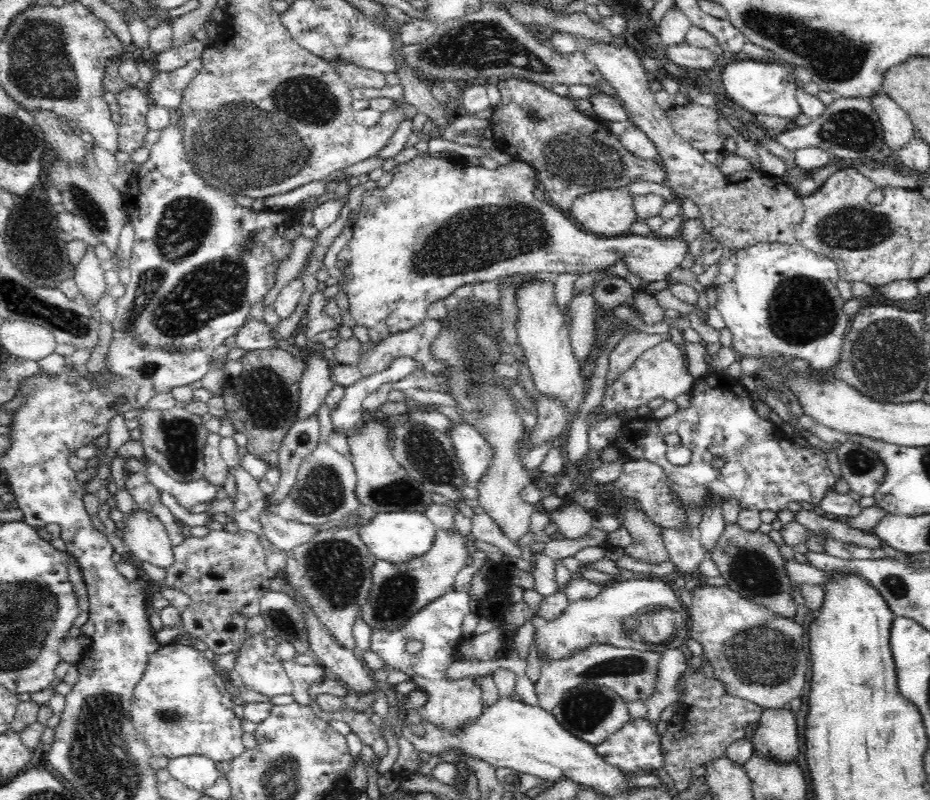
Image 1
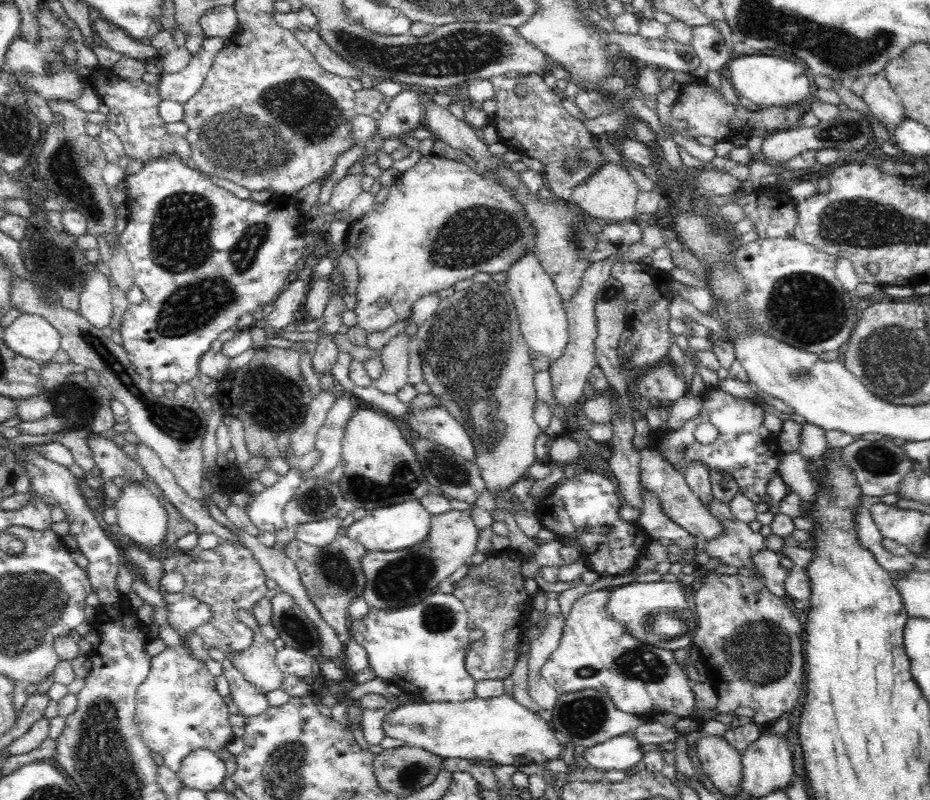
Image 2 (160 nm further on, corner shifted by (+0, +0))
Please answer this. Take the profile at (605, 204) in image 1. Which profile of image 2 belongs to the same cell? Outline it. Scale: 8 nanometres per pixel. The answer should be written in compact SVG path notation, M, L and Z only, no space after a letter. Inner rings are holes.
M606 161L586 182L572 190L572 202L576 203L582 212L601 224L638 219L636 201L641 192L632 174L615 162Z

